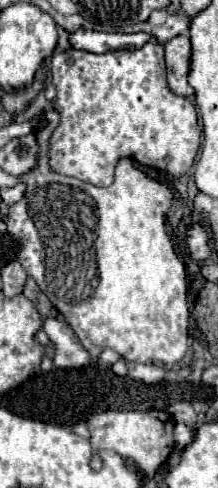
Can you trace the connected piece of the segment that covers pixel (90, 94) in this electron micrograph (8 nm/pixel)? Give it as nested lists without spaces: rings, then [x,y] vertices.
[[[147,42],[139,50],[115,50],[107,54],[91,54],[69,48],[53,56],[51,72],[57,90],[53,108],[59,112],[59,116],[63,112],[61,122],[49,142],[49,160],[55,172],[79,178],[93,186],[109,186],[113,182],[113,170],[119,158],[131,158],[143,166],[165,170],[173,176],[183,176],[193,166],[201,144],[197,112],[187,98],[177,96],[167,88],[161,44]]]

